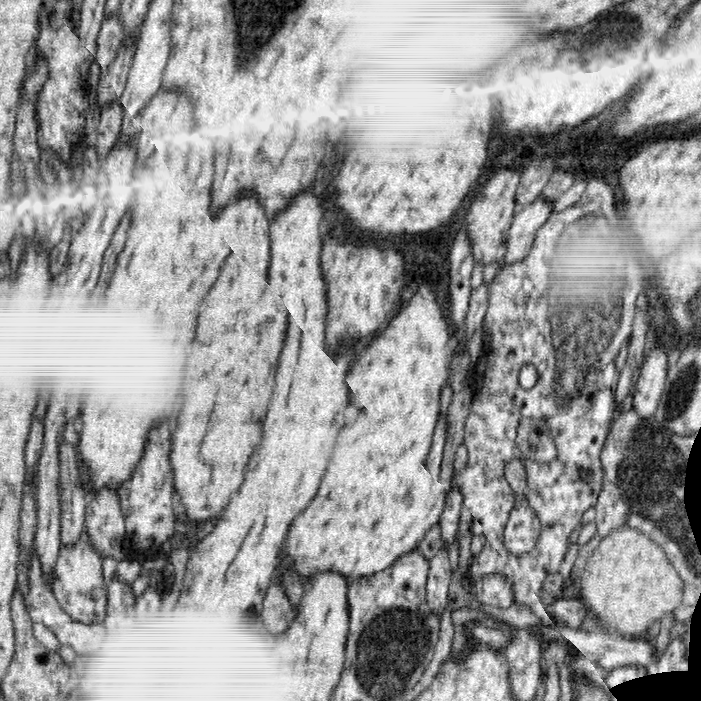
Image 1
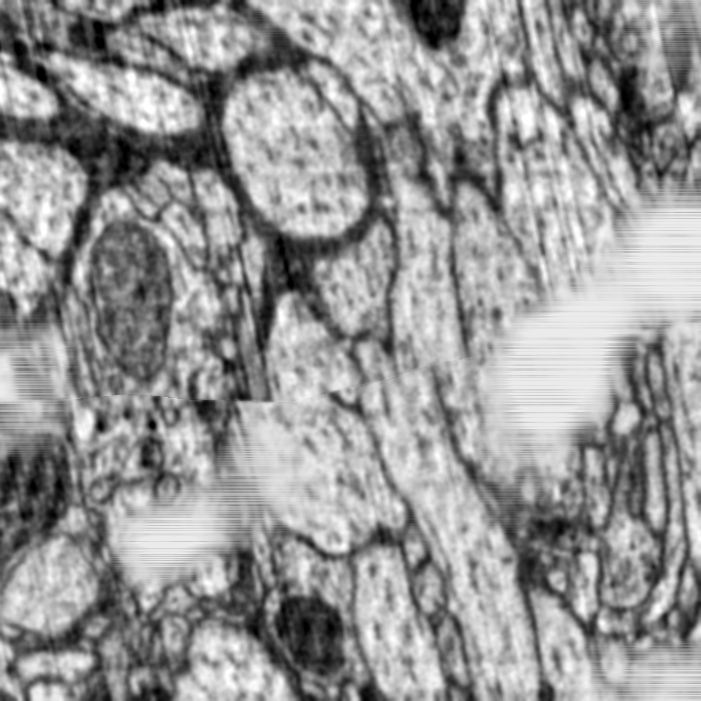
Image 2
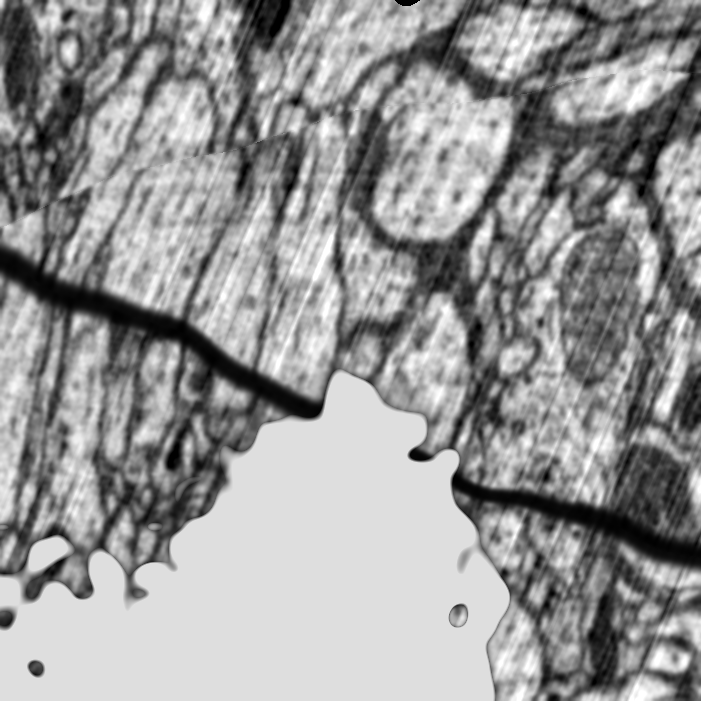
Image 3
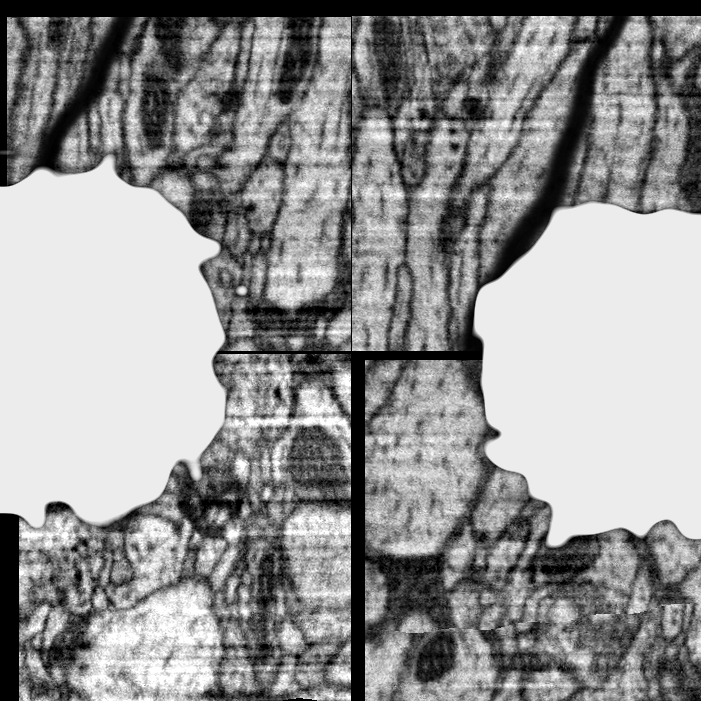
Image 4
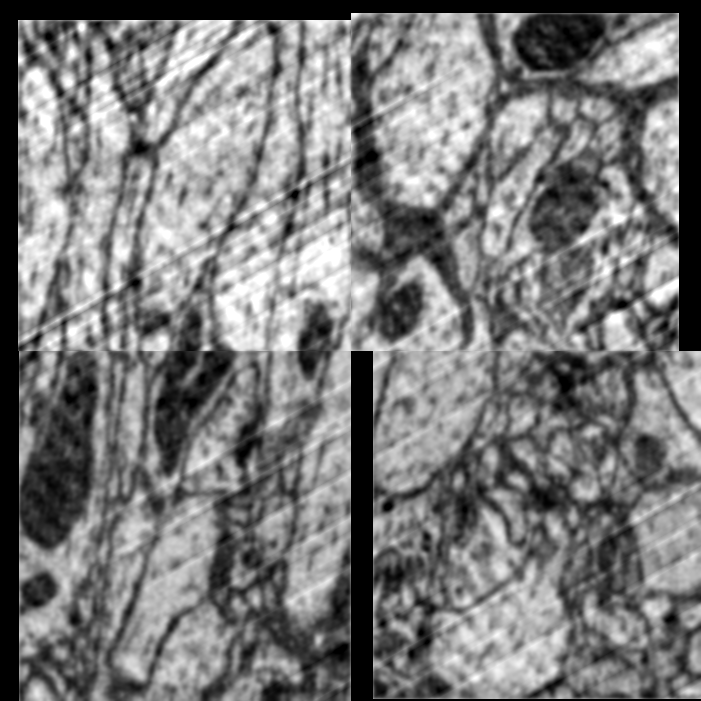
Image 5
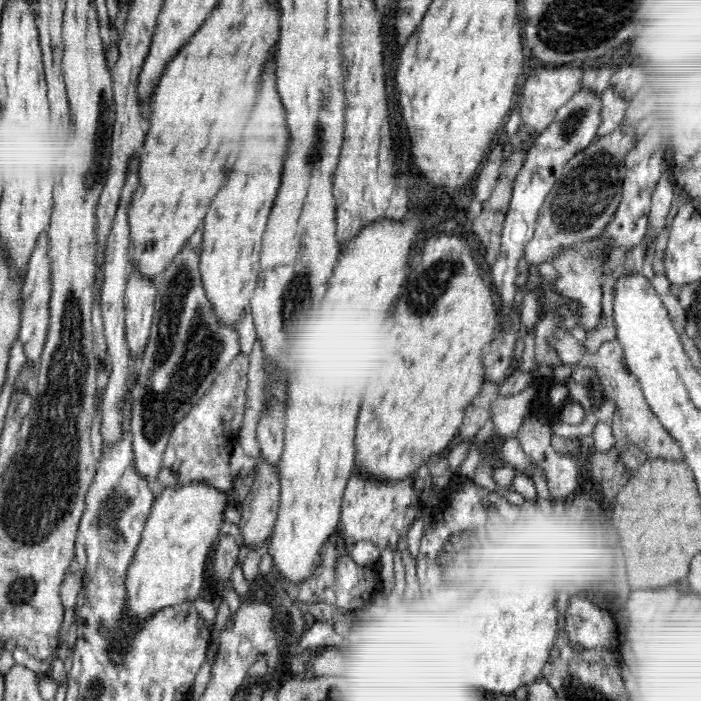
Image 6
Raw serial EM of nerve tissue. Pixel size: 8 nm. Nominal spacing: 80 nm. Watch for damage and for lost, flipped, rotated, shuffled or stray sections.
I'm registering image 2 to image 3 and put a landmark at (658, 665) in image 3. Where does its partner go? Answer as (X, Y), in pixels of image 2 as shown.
(50, 694)

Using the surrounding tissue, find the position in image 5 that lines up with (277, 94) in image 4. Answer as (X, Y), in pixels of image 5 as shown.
(287, 439)

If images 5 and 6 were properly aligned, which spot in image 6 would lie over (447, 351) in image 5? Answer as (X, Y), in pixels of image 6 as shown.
(425, 354)

